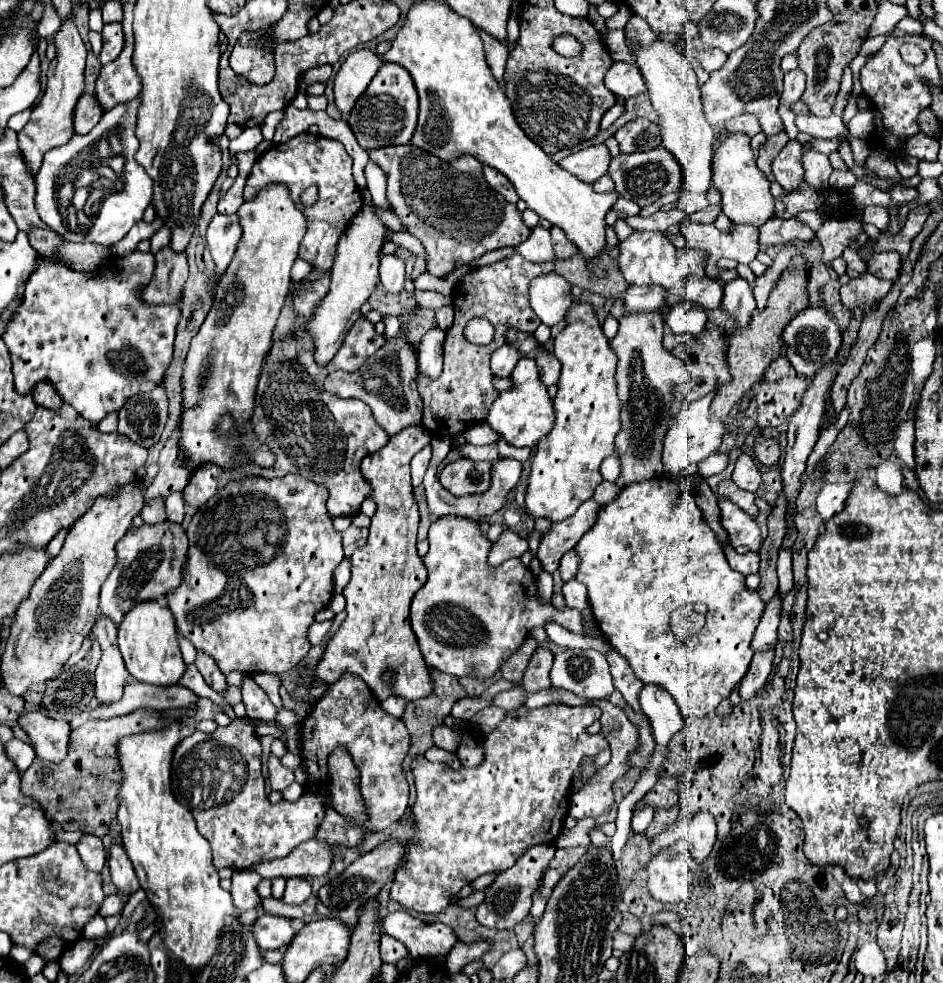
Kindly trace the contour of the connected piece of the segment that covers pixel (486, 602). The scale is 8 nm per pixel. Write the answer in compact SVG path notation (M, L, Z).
M442 516L432 522L428 532L430 550L424 556L428 568L426 584L416 592L410 604L410 624L418 638L420 650L428 666L448 672L456 678L478 678L486 680L500 670L500 666L524 644L530 636L530 630L536 626L546 626L548 622L556 622L576 634L584 634L586 628L582 626L582 616L576 608L556 610L552 602L542 602L536 590L536 576L522 564L520 558L510 558L500 566L488 566L488 552L492 542L484 536L478 522L462 516Z

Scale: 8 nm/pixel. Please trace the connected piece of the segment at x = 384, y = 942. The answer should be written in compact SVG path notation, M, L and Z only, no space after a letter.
M386 933L381 936L380 942L380 954L384 962L398 962L398 960L410 956L408 948L402 942L396 942L392 936Z

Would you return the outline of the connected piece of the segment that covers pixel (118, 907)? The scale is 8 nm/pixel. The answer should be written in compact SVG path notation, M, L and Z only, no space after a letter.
M110 894L110 896L104 898L104 902L102 902L102 906L100 906L100 914L102 914L102 916L118 914L118 912L122 912L124 904L126 904L126 898L124 898L124 896L120 896L120 894Z

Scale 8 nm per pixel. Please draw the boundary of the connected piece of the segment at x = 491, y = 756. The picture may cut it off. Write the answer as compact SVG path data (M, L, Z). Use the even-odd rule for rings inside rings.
M550 704L542 708L518 708L508 712L506 720L486 736L484 764L478 768L452 770L440 762L428 762L418 758L412 764L418 802L412 812L418 820L414 832L414 846L410 848L406 866L398 870L392 882L390 898L416 912L442 912L454 894L482 874L510 868L528 846L552 844L564 828L564 816L568 814L572 776L584 756L600 754L608 742L604 736L588 736L586 726L600 718L598 706L564 706Z

